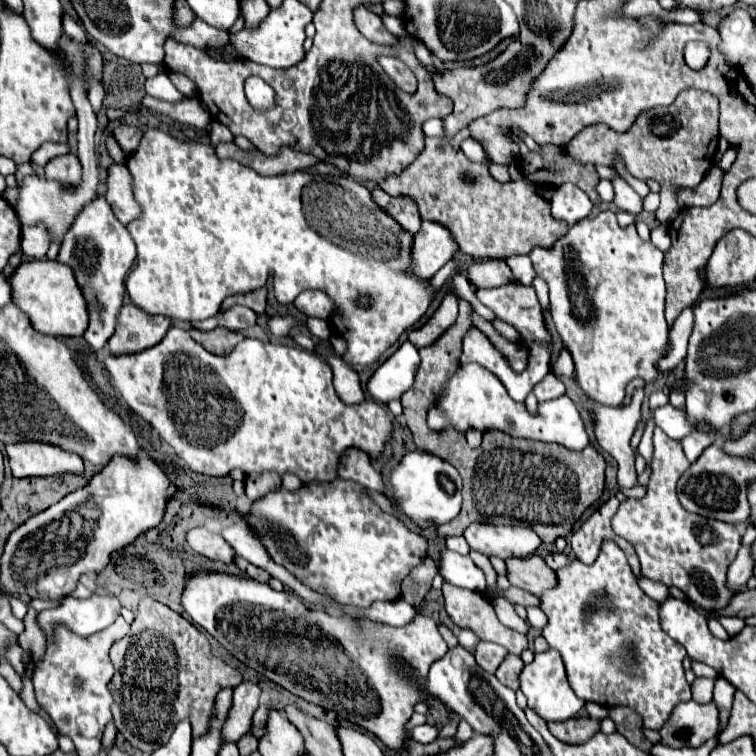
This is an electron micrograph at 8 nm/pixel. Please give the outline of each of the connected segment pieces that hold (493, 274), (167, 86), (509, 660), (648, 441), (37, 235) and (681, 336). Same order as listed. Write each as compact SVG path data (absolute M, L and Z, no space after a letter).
M486 259L472 263L468 267L468 281L476 289L500 287L502 283L518 283L504 259Z
M160 71L156 77L146 79L146 93L162 101L180 101L182 93L168 79L168 71Z
M508 655L508 657L502 661L502 665L498 667L498 671L496 671L494 675L498 677L498 681L500 681L502 685L510 687L512 691L518 691L518 689L520 689L520 685L518 685L518 675L520 675L522 667L524 667L524 663L522 663L520 657Z
M652 419L648 421L648 427L646 427L646 431L644 431L644 435L642 435L642 441L640 441L640 447L638 447L638 453L650 463L650 459L652 459L652 431L654 431L654 423L652 423Z
M28 227L22 229L22 251L30 259L44 259L50 245L48 235L44 233L44 227Z
M692 307L684 309L680 313L680 317L674 321L672 329L670 329L670 343L672 343L672 351L666 359L661 359L657 363L657 369L660 373L664 371L670 371L674 369L686 355L686 345L688 345L688 337L692 333L692 321L694 321L694 315L692 315Z

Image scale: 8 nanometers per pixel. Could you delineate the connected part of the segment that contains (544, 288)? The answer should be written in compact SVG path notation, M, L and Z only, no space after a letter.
M537 276L532 282L532 286L536 291L542 309L544 311L548 310L550 302L549 302L549 290L546 282Z

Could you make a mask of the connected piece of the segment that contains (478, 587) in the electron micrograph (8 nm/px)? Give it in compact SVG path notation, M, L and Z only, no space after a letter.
M444 549L440 553L438 573L442 575L446 583L452 583L456 587L464 587L470 591L480 591L480 593L486 589L484 573L472 563L468 555L460 555L460 553Z

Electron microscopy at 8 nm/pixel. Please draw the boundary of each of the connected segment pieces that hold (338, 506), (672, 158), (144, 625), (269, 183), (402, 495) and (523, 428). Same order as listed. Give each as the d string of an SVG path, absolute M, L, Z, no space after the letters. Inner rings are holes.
M334 479L330 483L304 483L298 491L288 491L284 487L278 487L276 491L270 491L266 493L264 497L260 497L258 501L252 503L252 509L250 513L244 513L242 519L256 531L256 535L260 535L260 541L264 545L264 549L268 551L270 559L282 567L286 567L300 583L304 583L306 587L314 589L314 591L320 591L332 599L336 599L338 603L348 603L348 605L358 605L358 607L370 607L372 601L394 601L400 597L400 583L402 579L416 567L420 565L420 561L428 555L426 553L426 539L420 537L418 533L410 531L402 521L398 521L396 517L384 513L368 495L368 489L358 485L356 481L342 481L342 479Z
M686 89L676 97L676 101L670 107L654 107L654 109L648 109L648 111L640 113L626 133L616 133L604 123L586 127L568 143L568 151L579 163L592 163L594 165L604 165L604 167L616 167L616 161L620 157L624 161L626 171L632 177L642 179L642 181L644 179L656 179L658 183L662 183L664 185L662 191L660 191L662 203L660 203L660 209L656 211L656 217L662 225L668 225L680 213L680 207L676 203L674 187L670 187L670 185L678 183L682 187L696 187L702 181L702 177L713 166L716 157L720 137L718 123L718 101L710 93L704 93L704 91L698 91L698 89Z
M154 599L140 601L128 635L112 645L110 657L116 669L108 685L114 697L114 723L132 747L146 753L166 743L182 719L200 723L204 735L216 693L224 687L234 689L242 681L234 667L212 655L208 639L192 623Z
M150 129L144 133L138 149L128 157L126 167L130 169L130 173L134 177L134 195L142 207L142 217L128 225L128 231L138 247L138 257L136 257L136 265L132 267L132 271L126 279L126 289L128 289L132 303L150 315L168 315L168 317L182 319L182 321L204 321L208 317L214 317L220 311L220 305L226 297L264 287L268 275L274 273L275 297L280 304L290 305L304 289L318 289L318 291L324 291L326 295L330 295L330 299L336 303L336 309L338 309L334 313L334 319L340 319L340 321L330 323L332 333L340 335L346 341L346 351L344 351L342 359L350 367L358 367L358 365L366 367L366 365L372 365L374 361L378 361L384 355L384 351L392 343L396 343L398 337L426 313L428 305L432 303L434 295L438 293L438 289L432 289L430 281L418 279L410 269L410 265L412 265L410 253L412 253L414 235L404 231L386 211L380 211L380 207L376 207L376 201L372 199L370 189L346 173L314 175L308 171L296 171L296 173L264 177L264 175L258 175L256 171L252 171L250 167L244 167L232 159L226 159L226 161L216 159L212 145L204 145L204 143L196 143L196 141L184 143L184 141L178 141L172 135L158 131L158 129ZM318 231L330 231L330 239L322 237ZM362 297L370 297L368 305L360 303Z
M424 451L404 455L402 463L390 473L390 487L398 499L398 509L402 515L420 527L450 523L462 505L462 477L458 471L448 461Z
M470 363L458 367L458 371L450 377L446 383L444 391L438 393L436 401L432 403L428 411L428 427L436 433L454 429L462 435L466 435L468 429L486 433L486 431L504 431L506 435L512 437L522 437L522 439L534 439L534 441L552 441L566 445L568 449L580 451L588 445L588 435L584 429L582 419L578 417L578 411L568 395L562 395L554 401L538 403L536 415L528 413L524 403L516 403L510 399L506 393L504 385L494 377L490 371L484 367Z

